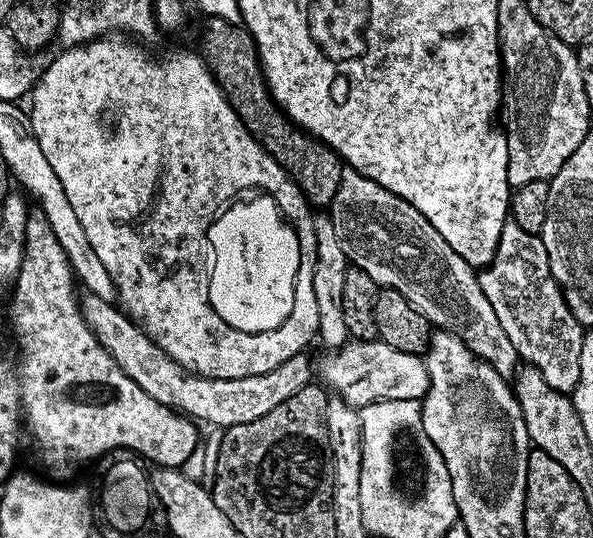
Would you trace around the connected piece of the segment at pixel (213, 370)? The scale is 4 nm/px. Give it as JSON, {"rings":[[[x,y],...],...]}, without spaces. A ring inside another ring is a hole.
{"rings":[[[102,37],[102,38],[93,40],[92,43],[83,43],[81,44],[80,47],[70,47],[68,49],[62,50],[60,52],[62,55],[59,56],[58,59],[55,60],[54,63],[51,64],[50,67],[46,69],[46,71],[44,68],[44,70],[40,72],[37,85],[36,87],[33,88],[31,92],[31,100],[33,99],[33,109],[31,108],[31,118],[33,122],[34,135],[38,139],[39,148],[42,149],[44,156],[47,157],[48,164],[50,164],[51,168],[54,169],[56,177],[59,177],[59,181],[62,182],[63,191],[64,193],[67,193],[67,198],[69,201],[71,201],[71,208],[75,209],[75,214],[77,217],[79,217],[79,222],[81,225],[83,225],[83,230],[85,233],[87,233],[87,238],[91,243],[91,247],[95,249],[96,256],[99,257],[99,260],[103,261],[103,266],[105,269],[107,269],[107,273],[111,273],[111,277],[113,278],[113,283],[115,286],[117,286],[117,299],[120,300],[121,303],[122,301],[125,302],[125,304],[123,304],[124,310],[128,312],[128,314],[132,316],[134,320],[139,321],[140,326],[144,327],[145,332],[147,332],[148,335],[151,336],[151,338],[154,339],[155,342],[157,342],[157,344],[159,345],[159,349],[163,349],[163,353],[167,353],[168,355],[170,355],[171,358],[173,358],[173,360],[177,362],[180,365],[180,367],[185,368],[185,370],[192,371],[194,375],[202,375],[203,377],[207,377],[208,379],[234,379],[235,377],[251,377],[255,373],[267,373],[271,369],[275,369],[279,365],[283,365],[283,361],[287,361],[291,357],[295,357],[296,355],[302,354],[302,352],[306,350],[305,346],[307,346],[308,343],[312,341],[312,339],[314,341],[315,336],[318,334],[318,327],[320,325],[320,313],[319,313],[319,305],[316,304],[315,289],[313,288],[313,274],[315,273],[315,267],[316,267],[316,233],[315,233],[315,229],[313,228],[314,216],[311,214],[310,204],[306,203],[304,195],[301,194],[301,191],[293,183],[293,180],[290,179],[289,176],[285,174],[285,170],[283,170],[283,168],[279,166],[279,164],[277,164],[276,161],[272,159],[272,157],[267,152],[265,152],[265,150],[262,149],[262,147],[259,146],[259,144],[255,142],[255,140],[251,137],[251,133],[243,125],[243,121],[239,121],[239,117],[231,109],[231,105],[229,104],[228,101],[226,101],[225,95],[219,89],[219,85],[215,82],[215,80],[213,80],[213,78],[211,77],[211,73],[205,67],[205,62],[202,61],[200,54],[193,52],[193,55],[192,55],[192,53],[189,51],[177,51],[174,53],[173,56],[170,57],[170,59],[157,60],[157,59],[152,59],[152,57],[149,56],[147,52],[140,51],[140,49],[137,48],[136,45],[138,46],[136,42],[126,41],[124,38],[121,38],[121,37]],[[107,101],[118,102],[118,104],[122,106],[122,113],[125,113],[125,115],[127,115],[127,119],[125,119],[125,121],[116,121],[118,125],[121,127],[121,131],[119,131],[119,135],[115,133],[115,139],[113,139],[113,141],[107,141],[107,139],[105,139],[105,130],[107,130],[111,124],[111,116],[108,111]],[[147,131],[154,131],[156,132],[156,134],[160,134],[163,137],[165,137],[165,141],[169,141],[169,147],[171,147],[171,149],[177,149],[177,145],[175,145],[175,141],[178,141],[178,143],[181,143],[185,151],[190,151],[190,154],[192,156],[195,156],[197,173],[191,173],[191,165],[189,167],[185,167],[185,169],[173,169],[173,167],[171,167],[171,195],[166,195],[166,193],[163,193],[162,199],[161,199],[161,205],[157,205],[157,207],[159,207],[159,213],[145,213],[145,215],[143,215],[143,221],[145,221],[145,223],[141,223],[141,197],[143,197],[143,193],[141,193],[141,187],[137,189],[137,193],[135,193],[135,189],[127,189],[127,187],[123,185],[123,175],[125,175],[125,179],[129,181],[127,185],[131,185],[131,179],[129,179],[129,177],[131,177],[131,161],[133,161],[133,155],[137,155],[137,151],[139,151],[139,155],[137,155],[137,157],[139,157],[139,161],[141,161],[141,149],[147,149]],[[105,157],[109,159],[109,163],[125,163],[125,165],[113,165],[113,167],[105,167]],[[244,191],[249,191],[247,193],[256,192],[257,197],[262,202],[275,201],[275,207],[278,212],[278,217],[280,218],[280,220],[288,223],[291,229],[291,232],[295,233],[295,238],[298,241],[298,245],[299,245],[299,253],[303,255],[303,263],[301,263],[301,275],[299,275],[299,285],[297,285],[297,293],[293,293],[293,313],[291,313],[291,321],[287,321],[287,325],[285,325],[285,327],[281,327],[279,331],[275,331],[275,333],[265,333],[265,335],[253,335],[253,333],[251,333],[249,329],[243,329],[243,327],[237,327],[237,325],[233,325],[231,321],[227,321],[227,319],[223,317],[223,313],[219,311],[219,299],[217,299],[217,307],[215,307],[215,303],[213,303],[213,295],[211,295],[211,289],[213,289],[213,279],[215,279],[215,269],[217,269],[217,263],[213,265],[213,269],[211,269],[209,273],[203,273],[203,269],[209,269],[211,257],[213,257],[214,253],[211,253],[211,247],[209,247],[209,243],[207,243],[207,239],[205,239],[205,237],[199,237],[199,235],[195,235],[195,233],[193,233],[193,235],[189,235],[189,231],[195,231],[195,229],[199,229],[199,227],[201,227],[202,229],[207,229],[207,225],[212,223],[213,220],[216,218],[217,212],[220,209],[225,210],[229,207],[234,207],[234,205],[237,202],[239,202],[242,196],[245,195],[243,194]]]}

